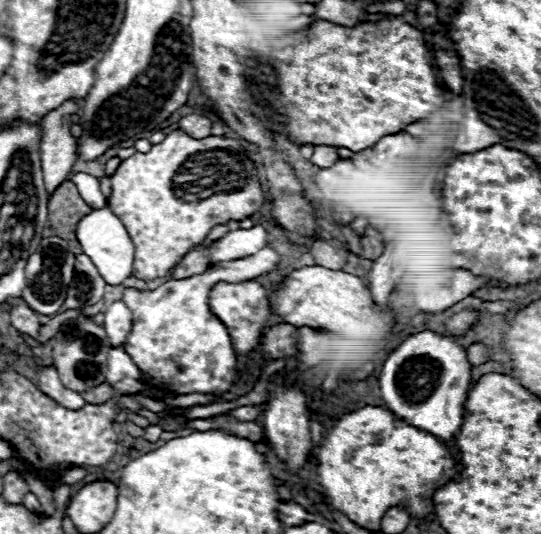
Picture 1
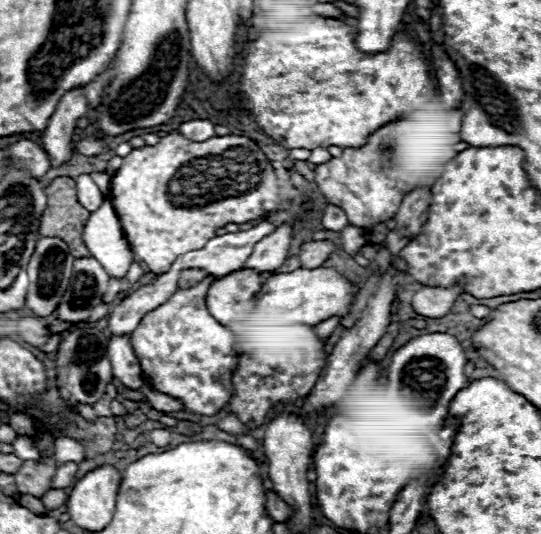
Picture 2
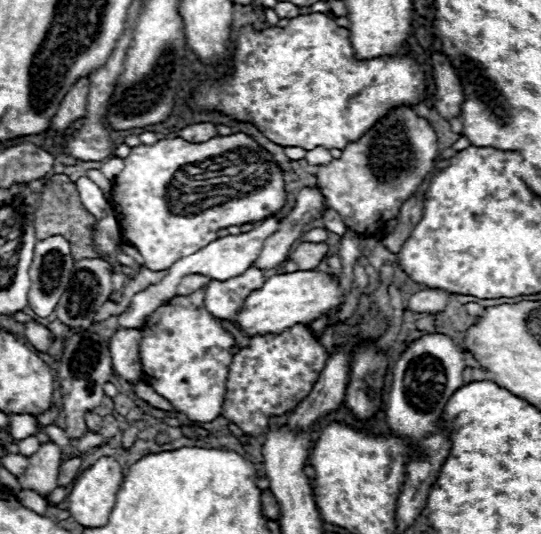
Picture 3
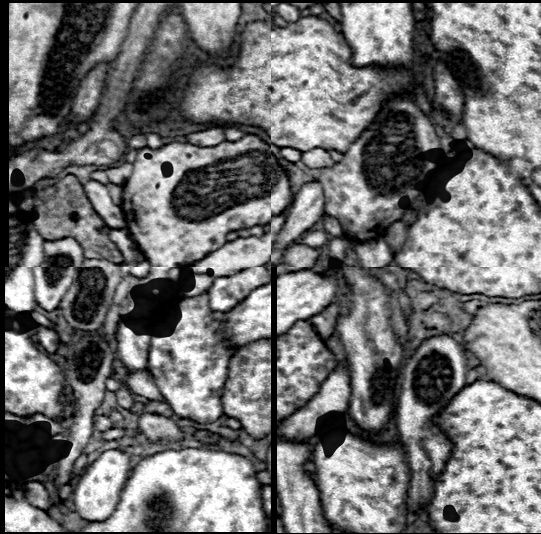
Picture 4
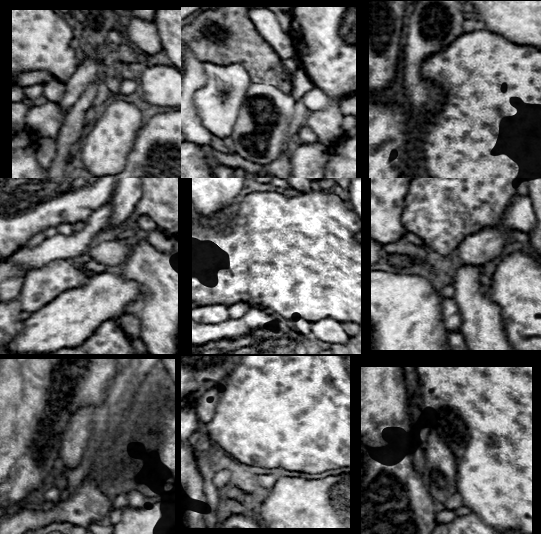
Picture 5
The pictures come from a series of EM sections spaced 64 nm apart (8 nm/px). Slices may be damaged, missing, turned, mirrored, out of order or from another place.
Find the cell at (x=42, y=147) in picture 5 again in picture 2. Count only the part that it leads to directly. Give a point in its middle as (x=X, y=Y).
(x=30, y=502)

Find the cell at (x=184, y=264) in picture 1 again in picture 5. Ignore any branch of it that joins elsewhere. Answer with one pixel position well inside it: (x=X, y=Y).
(x=9, y=290)

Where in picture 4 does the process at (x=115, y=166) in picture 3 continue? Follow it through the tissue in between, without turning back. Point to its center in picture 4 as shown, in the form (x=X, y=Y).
(x=117, y=175)

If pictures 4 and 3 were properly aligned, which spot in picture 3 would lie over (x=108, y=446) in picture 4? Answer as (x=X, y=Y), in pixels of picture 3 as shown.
(x=103, y=449)

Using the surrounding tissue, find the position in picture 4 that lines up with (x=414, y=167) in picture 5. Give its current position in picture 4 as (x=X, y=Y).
(x=413, y=520)

